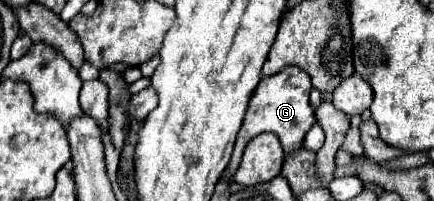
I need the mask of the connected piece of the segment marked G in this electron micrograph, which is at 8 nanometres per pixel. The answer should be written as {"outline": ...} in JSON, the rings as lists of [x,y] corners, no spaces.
{"outline":[[[285,67],[283,71],[279,71],[279,75],[261,79],[261,83],[257,85],[257,89],[249,101],[249,109],[247,109],[243,127],[235,141],[233,157],[227,165],[227,169],[223,171],[223,179],[233,179],[233,173],[237,171],[237,167],[241,163],[245,145],[259,133],[265,133],[265,131],[275,133],[285,151],[295,151],[295,147],[303,145],[305,133],[311,129],[311,125],[315,125],[315,113],[309,103],[309,91],[311,91],[311,77],[305,71],[299,71],[299,67]]]}

